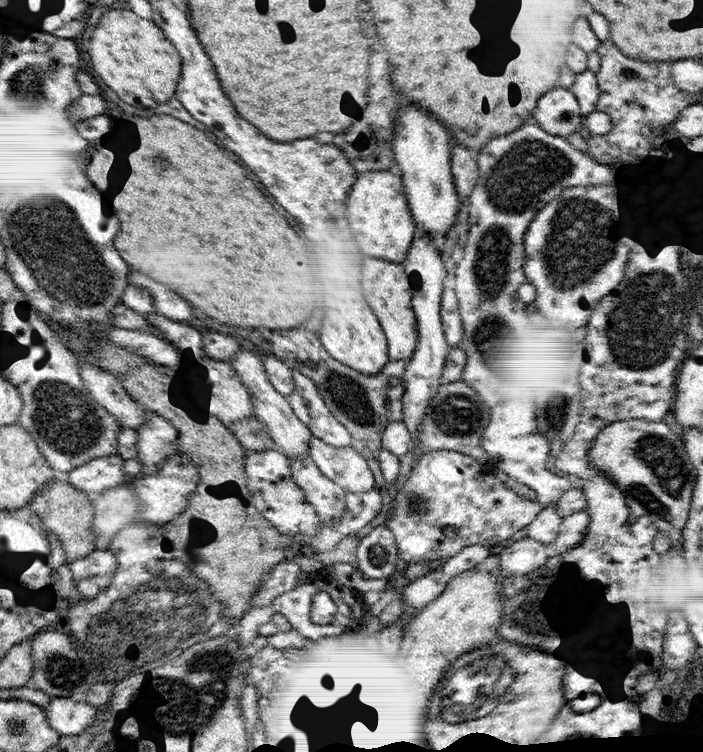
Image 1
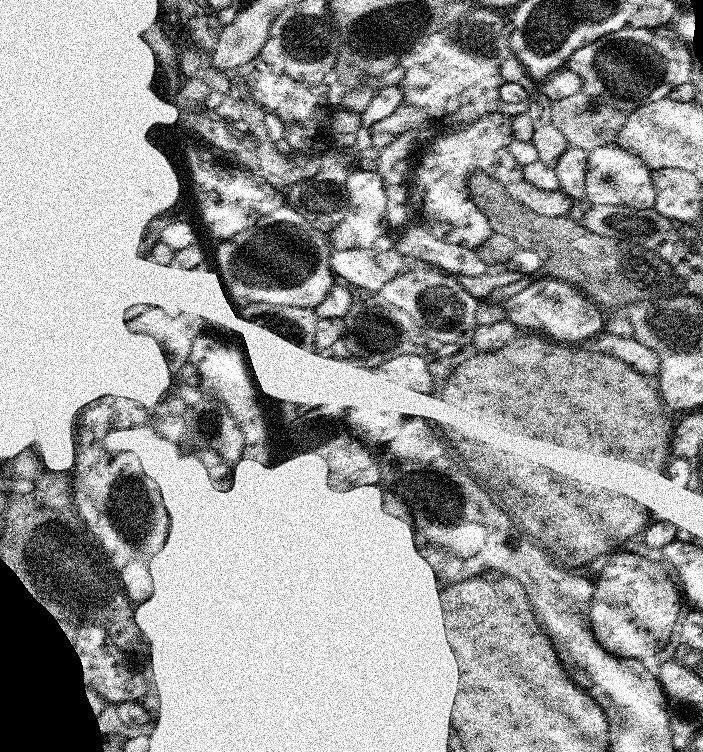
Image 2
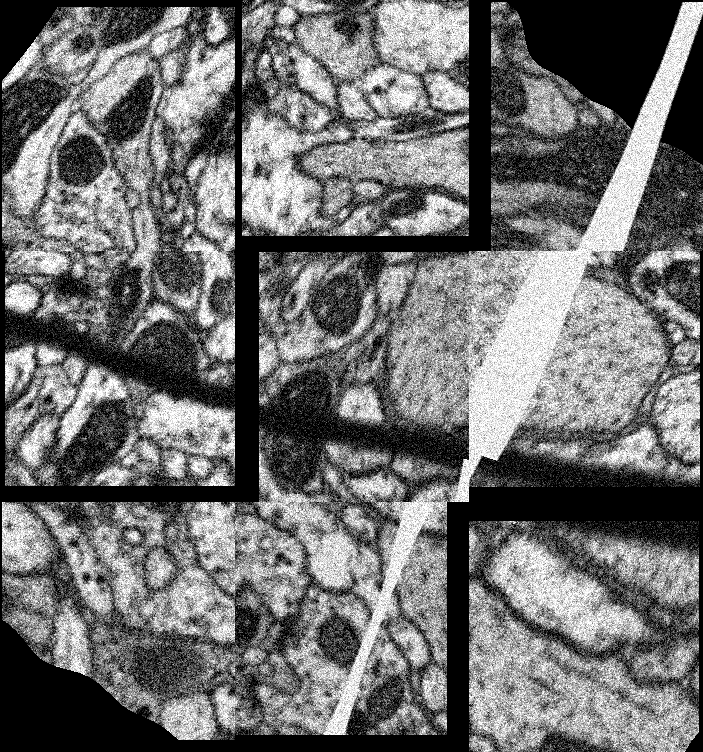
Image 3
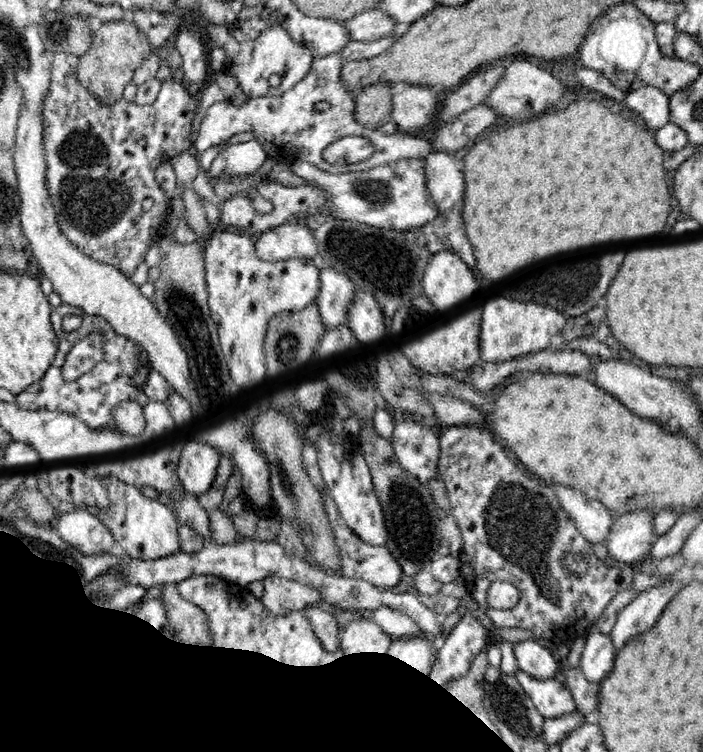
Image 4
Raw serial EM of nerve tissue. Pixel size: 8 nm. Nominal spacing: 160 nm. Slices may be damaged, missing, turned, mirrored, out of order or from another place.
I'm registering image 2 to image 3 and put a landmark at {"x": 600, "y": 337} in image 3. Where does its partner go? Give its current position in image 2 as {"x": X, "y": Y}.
{"x": 619, "y": 449}

